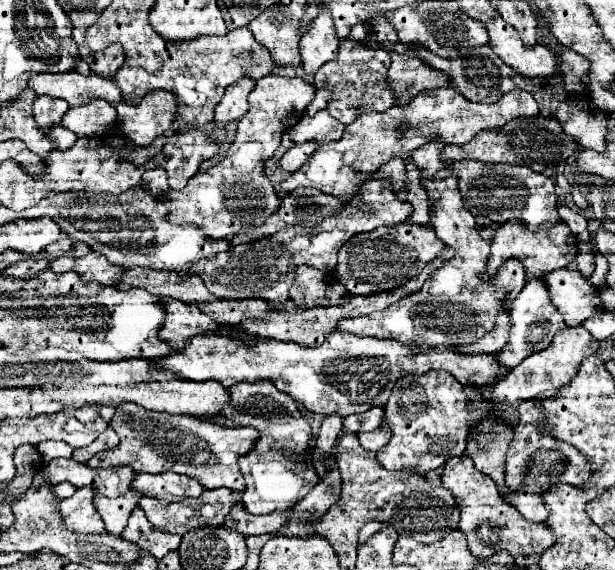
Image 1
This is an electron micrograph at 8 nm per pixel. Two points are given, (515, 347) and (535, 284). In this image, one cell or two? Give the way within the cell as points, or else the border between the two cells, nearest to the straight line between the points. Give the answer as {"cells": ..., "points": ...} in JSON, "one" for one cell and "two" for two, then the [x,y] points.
{"cells":"one","points":[[520,316]]}

